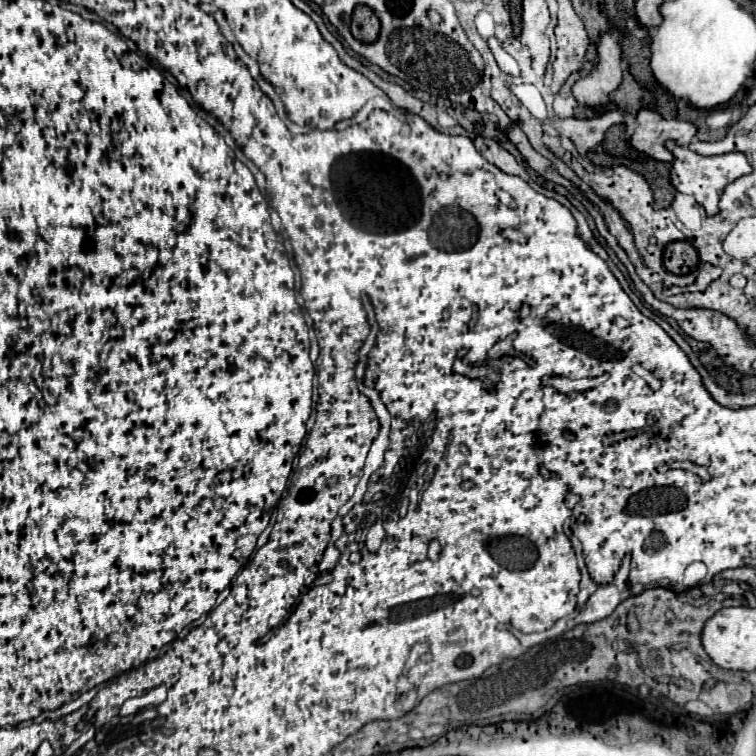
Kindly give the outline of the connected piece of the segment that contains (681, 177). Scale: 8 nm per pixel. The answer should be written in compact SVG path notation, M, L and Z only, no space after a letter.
M675 145L671 149L671 153L675 155L675 161L673 161L673 169L671 169L671 183L677 191L681 193L687 193L687 195L693 195L697 199L699 205L705 207L707 215L717 215L719 213L719 197L723 195L725 187L729 183L733 183L735 179L751 173L751 165L747 161L747 157L739 151L733 151L733 153L725 153L725 155L699 155L695 151L691 151L689 147L683 147L683 145Z

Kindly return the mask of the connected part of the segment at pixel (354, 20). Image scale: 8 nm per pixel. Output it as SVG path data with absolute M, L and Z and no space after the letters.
M357 5L351 15L351 33L355 39L363 43L377 41L379 35L379 19L367 5Z

